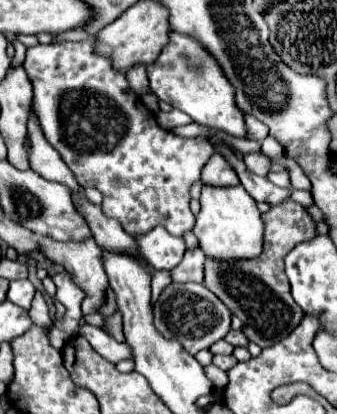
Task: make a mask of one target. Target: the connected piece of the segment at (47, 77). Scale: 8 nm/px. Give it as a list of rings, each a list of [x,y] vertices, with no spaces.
[[[60,42],[38,44],[28,48],[24,70],[34,86],[32,112],[40,122],[44,138],[60,152],[62,160],[72,170],[80,188],[96,188],[104,194],[104,216],[116,218],[126,234],[138,238],[154,226],[164,226],[170,234],[182,236],[194,226],[194,214],[190,212],[190,184],[200,180],[200,170],[214,152],[208,138],[180,138],[162,130],[156,124],[152,112],[130,92],[126,76],[112,70],[110,58],[94,54],[92,42]]]

